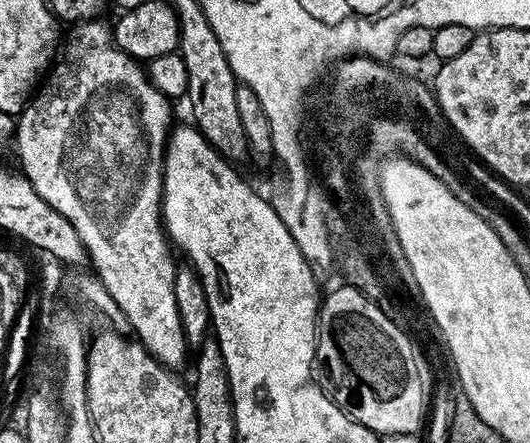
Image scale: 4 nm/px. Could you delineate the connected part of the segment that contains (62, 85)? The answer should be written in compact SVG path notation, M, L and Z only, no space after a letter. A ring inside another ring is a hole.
M95 20L93 22L79 22L73 27L74 30L70 34L70 39L66 42L66 47L63 50L60 50L60 57L53 63L52 69L49 71L48 77L41 83L40 89L33 95L32 101L27 105L26 109L22 111L21 114L17 115L16 118L16 143L18 142L18 154L22 157L22 166L21 169L25 174L26 178L32 184L32 188L36 188L36 192L41 196L44 201L48 203L52 208L56 208L56 212L60 212L60 216L64 216L72 224L72 228L76 228L76 232L80 232L80 238L82 242L86 245L86 253L88 255L89 263L93 266L93 273L102 281L104 288L112 296L112 300L116 300L116 304L120 309L126 313L126 321L128 323L129 329L134 329L133 337L137 341L141 342L143 346L146 347L148 353L155 358L156 361L162 366L166 366L167 369L178 372L181 371L181 366L186 362L186 350L188 351L188 343L186 341L186 333L182 327L182 321L180 320L180 308L176 306L176 261L170 255L170 250L172 251L172 243L166 233L166 227L162 220L162 176L164 173L164 167L166 164L166 143L169 139L170 132L172 129L172 121L170 122L170 106L172 106L171 99L167 98L165 94L161 94L156 87L150 82L149 73L144 69L143 63L138 61L131 55L126 54L121 50L114 42L114 32L109 25L105 26L105 21ZM86 206L90 209L90 218L94 222L86 222Z

